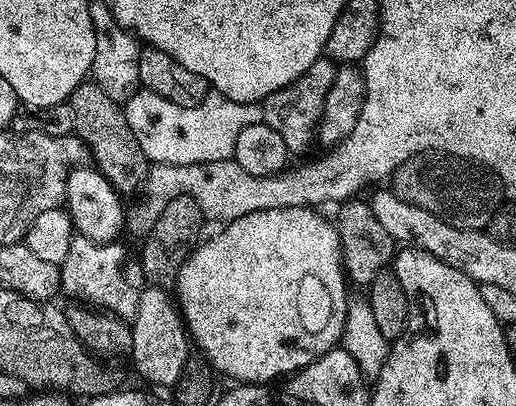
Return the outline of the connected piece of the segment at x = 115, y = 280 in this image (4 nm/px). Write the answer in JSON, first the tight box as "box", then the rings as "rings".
{"box":[59,234,141,321],"rings":[[[76,234],[69,245],[69,253],[59,268],[60,281],[64,292],[68,291],[69,294],[75,295],[71,297],[78,297],[88,304],[110,311],[119,319],[131,321],[134,320],[137,313],[141,287],[140,284],[131,283],[130,277],[127,276],[127,251],[121,244],[122,242],[119,241],[95,243],[92,239],[86,239],[85,236]]]}

